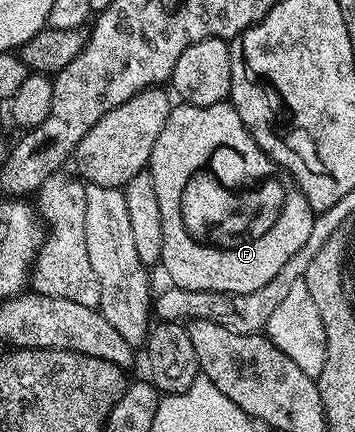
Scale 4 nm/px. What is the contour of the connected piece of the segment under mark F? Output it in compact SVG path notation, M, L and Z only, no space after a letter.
M185 102L171 107L168 118L164 122L164 130L160 130L160 138L156 138L156 146L150 155L148 171L156 186L156 202L160 202L160 222L164 222L164 250L160 261L170 275L169 283L184 290L208 290L209 292L226 292L229 296L236 294L252 294L252 290L260 290L260 286L268 286L276 274L280 274L284 262L304 246L308 234L312 234L315 212L310 209L306 196L297 184L271 160L261 146L252 138L252 134L244 126L240 114L233 104L223 102L212 106L192 106Z

